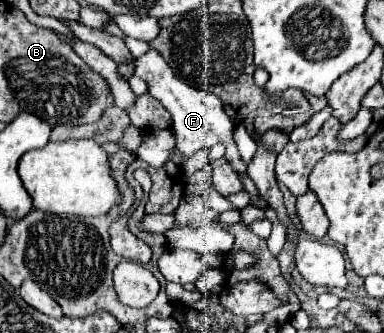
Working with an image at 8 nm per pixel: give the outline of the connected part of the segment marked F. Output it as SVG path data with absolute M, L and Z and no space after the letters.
M151 49L149 53L145 53L143 57L137 59L135 75L141 77L149 85L149 93L155 99L159 99L163 103L163 107L173 115L173 133L177 135L177 153L183 159L189 159L195 151L205 149L207 145L215 145L215 143L225 143L225 147L235 145L233 143L233 123L229 121L227 113L223 111L219 97L215 97L213 93L203 93L203 91L193 89L187 83L179 81L157 49Z

